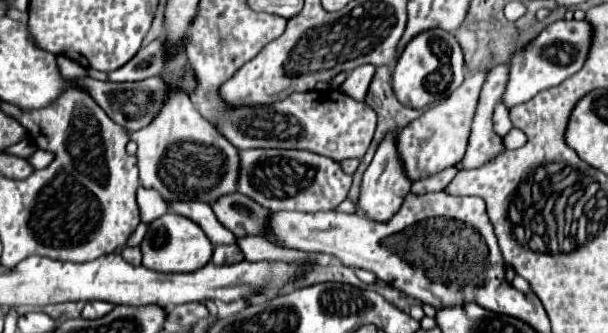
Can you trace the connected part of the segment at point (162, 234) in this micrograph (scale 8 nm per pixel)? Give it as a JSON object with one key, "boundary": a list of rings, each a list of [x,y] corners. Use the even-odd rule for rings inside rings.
{"boundary":[[[166,213],[148,225],[148,233],[140,243],[140,249],[142,249],[142,265],[148,269],[162,273],[174,273],[174,271],[192,273],[210,261],[214,247],[196,223],[184,219],[182,215]]]}

